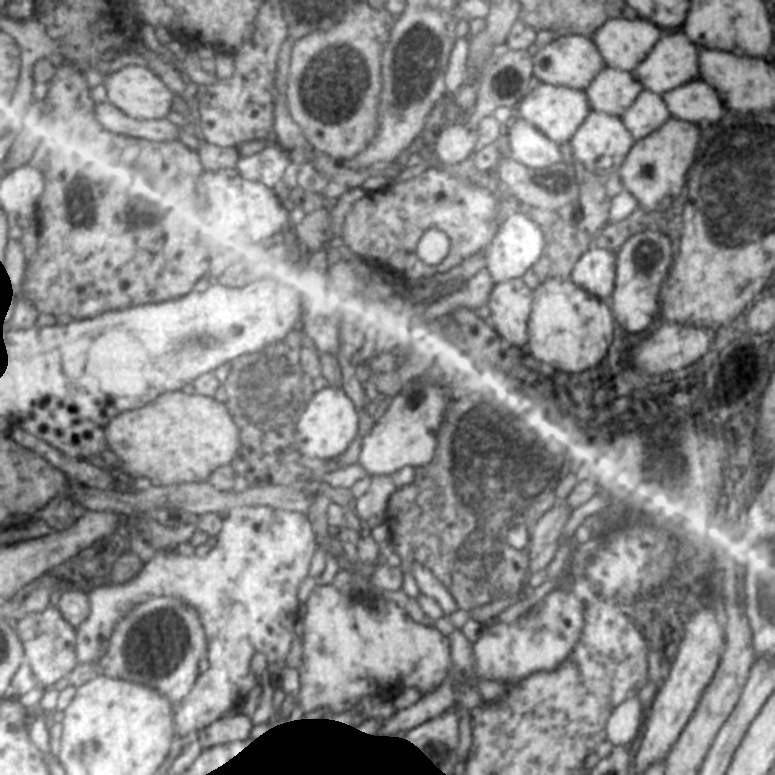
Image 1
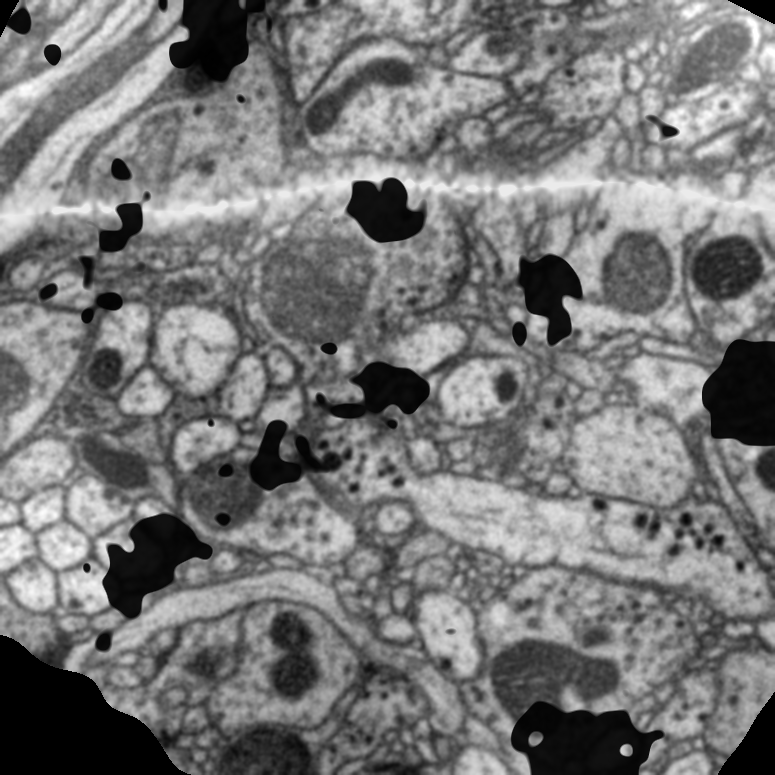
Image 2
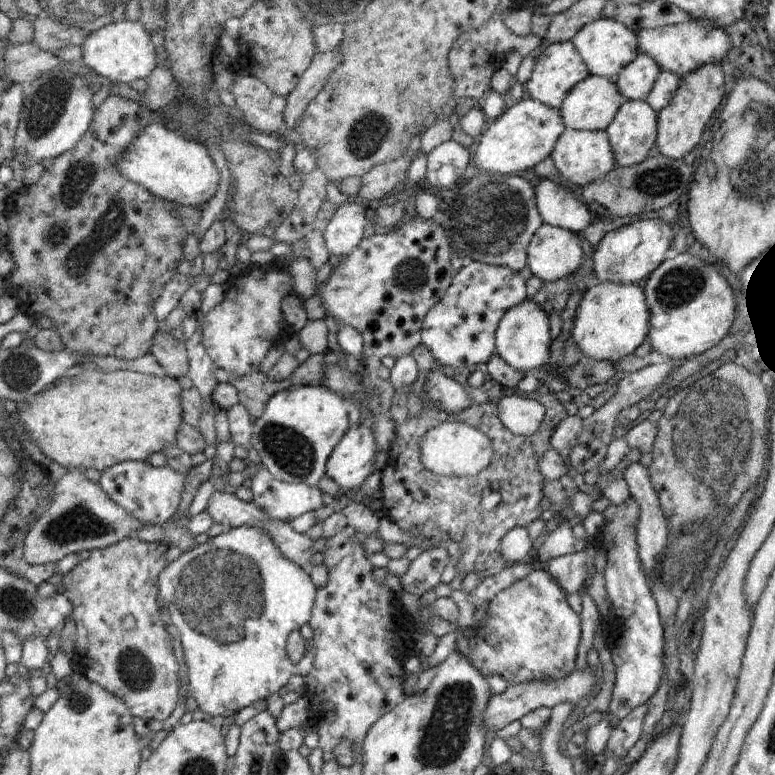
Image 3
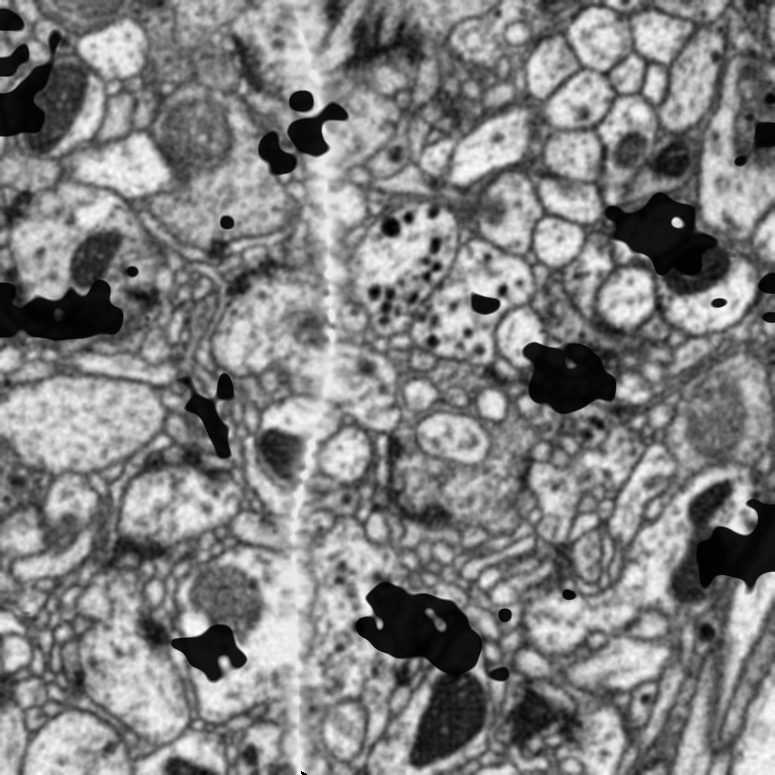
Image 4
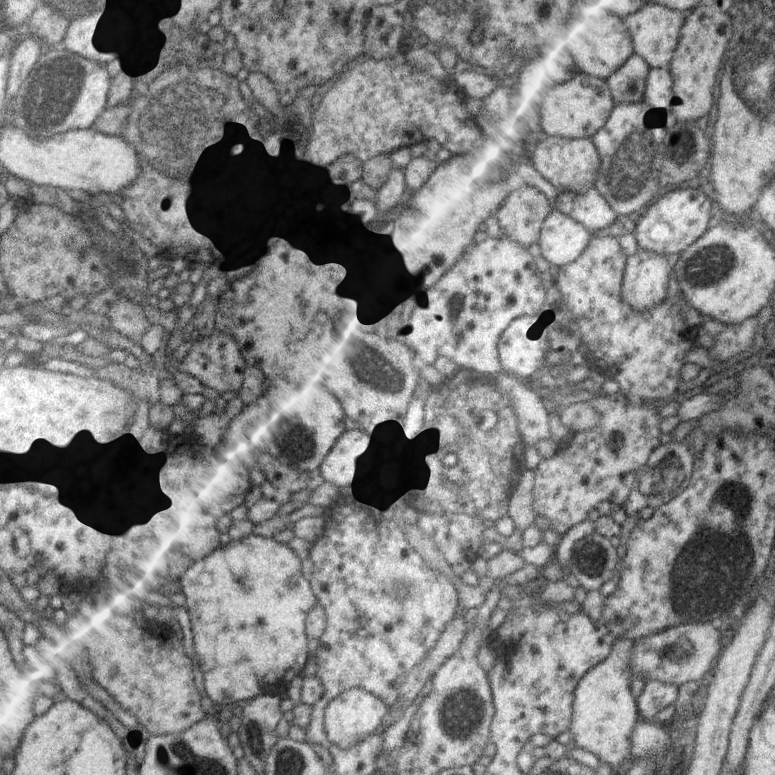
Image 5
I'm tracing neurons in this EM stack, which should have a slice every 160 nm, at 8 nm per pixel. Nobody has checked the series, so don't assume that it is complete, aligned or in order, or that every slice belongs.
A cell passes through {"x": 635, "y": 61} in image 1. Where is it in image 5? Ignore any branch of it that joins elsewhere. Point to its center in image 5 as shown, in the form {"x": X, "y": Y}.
{"x": 600, "y": 42}

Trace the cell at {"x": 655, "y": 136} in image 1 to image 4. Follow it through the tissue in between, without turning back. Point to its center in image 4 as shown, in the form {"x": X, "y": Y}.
{"x": 696, "y": 71}

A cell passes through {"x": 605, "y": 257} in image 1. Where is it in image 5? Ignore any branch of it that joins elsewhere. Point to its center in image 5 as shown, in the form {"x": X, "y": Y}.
{"x": 674, "y": 223}

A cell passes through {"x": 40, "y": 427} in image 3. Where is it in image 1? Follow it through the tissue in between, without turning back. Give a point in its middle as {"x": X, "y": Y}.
{"x": 179, "y": 439}

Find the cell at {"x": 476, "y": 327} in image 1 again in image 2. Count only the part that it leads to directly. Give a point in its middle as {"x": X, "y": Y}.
{"x": 281, "y": 370}

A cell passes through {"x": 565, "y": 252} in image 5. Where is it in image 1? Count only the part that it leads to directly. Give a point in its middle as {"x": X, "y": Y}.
{"x": 519, "y": 243}

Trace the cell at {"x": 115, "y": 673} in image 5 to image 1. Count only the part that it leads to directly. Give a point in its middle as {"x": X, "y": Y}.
{"x": 158, "y": 645}

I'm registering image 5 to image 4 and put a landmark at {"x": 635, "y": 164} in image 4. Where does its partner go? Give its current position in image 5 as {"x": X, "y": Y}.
{"x": 641, "y": 166}

